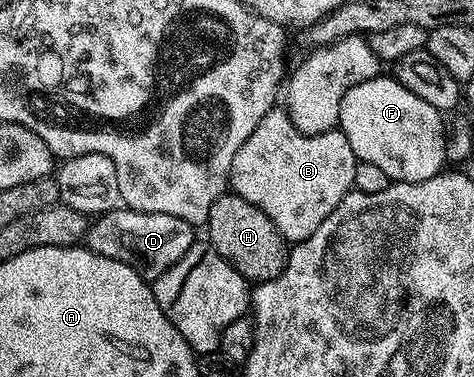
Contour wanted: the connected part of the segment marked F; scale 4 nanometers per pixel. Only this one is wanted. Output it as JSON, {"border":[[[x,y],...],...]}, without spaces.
{"border":[[[380,75],[357,83],[347,90],[345,99],[341,99],[338,128],[345,135],[345,139],[349,139],[349,147],[355,152],[358,160],[381,167],[381,171],[385,171],[385,175],[389,175],[392,182],[417,183],[433,179],[444,172],[447,161],[447,137],[445,125],[443,129],[443,117],[444,114],[429,103],[425,103],[425,99],[417,99],[413,91],[401,87],[401,83],[396,81],[394,76]]]}

